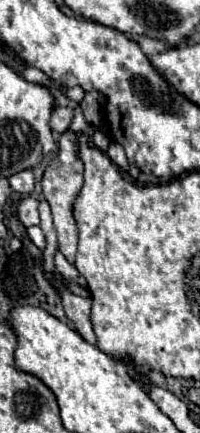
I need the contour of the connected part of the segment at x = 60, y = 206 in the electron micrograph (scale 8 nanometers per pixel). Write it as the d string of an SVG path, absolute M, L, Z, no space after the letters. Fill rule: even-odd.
M65 131L61 141L59 141L59 153L55 159L49 161L45 173L43 173L43 195L51 205L53 211L53 221L57 227L57 239L59 239L59 251L65 255L65 259L69 263L75 263L75 255L77 255L77 225L73 219L73 201L77 197L77 193L83 187L83 163L77 157L77 145L75 145L75 135ZM45 181L47 181L47 195L45 195Z

